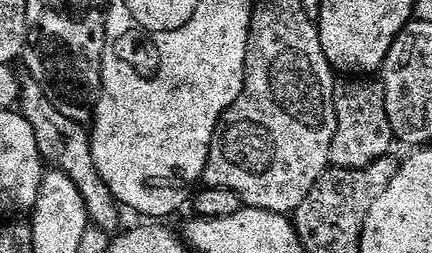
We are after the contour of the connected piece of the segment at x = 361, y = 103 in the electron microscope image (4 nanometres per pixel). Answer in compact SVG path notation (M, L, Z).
M351 76L343 81L335 87L337 132L333 136L331 166L340 170L356 170L388 157L392 153L391 142L394 143L396 137L389 124L382 81L367 76Z

